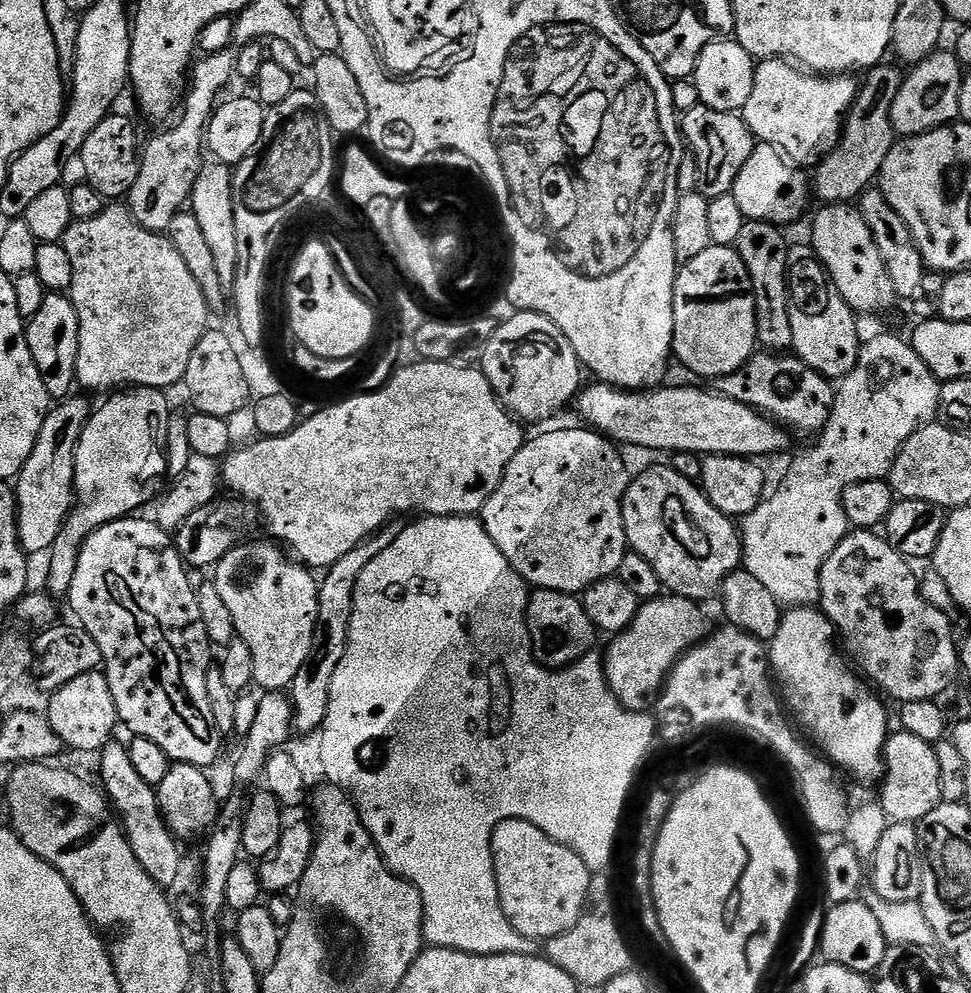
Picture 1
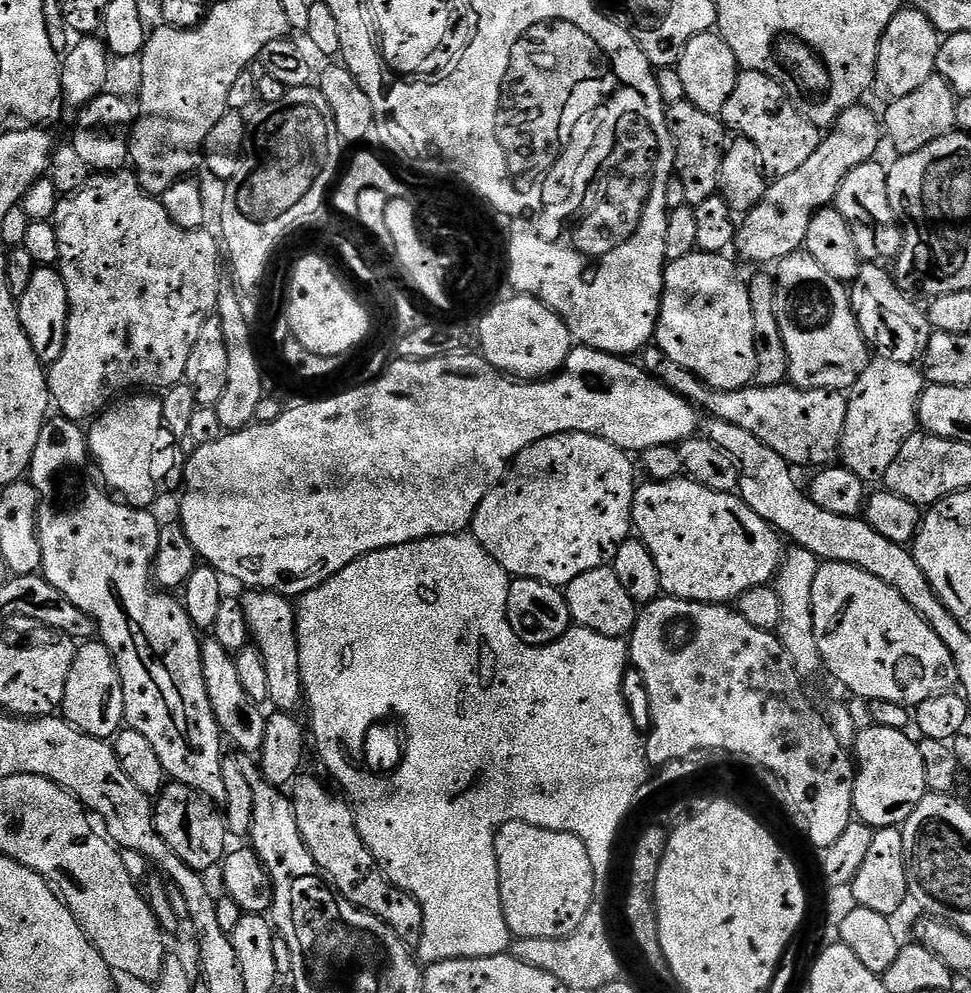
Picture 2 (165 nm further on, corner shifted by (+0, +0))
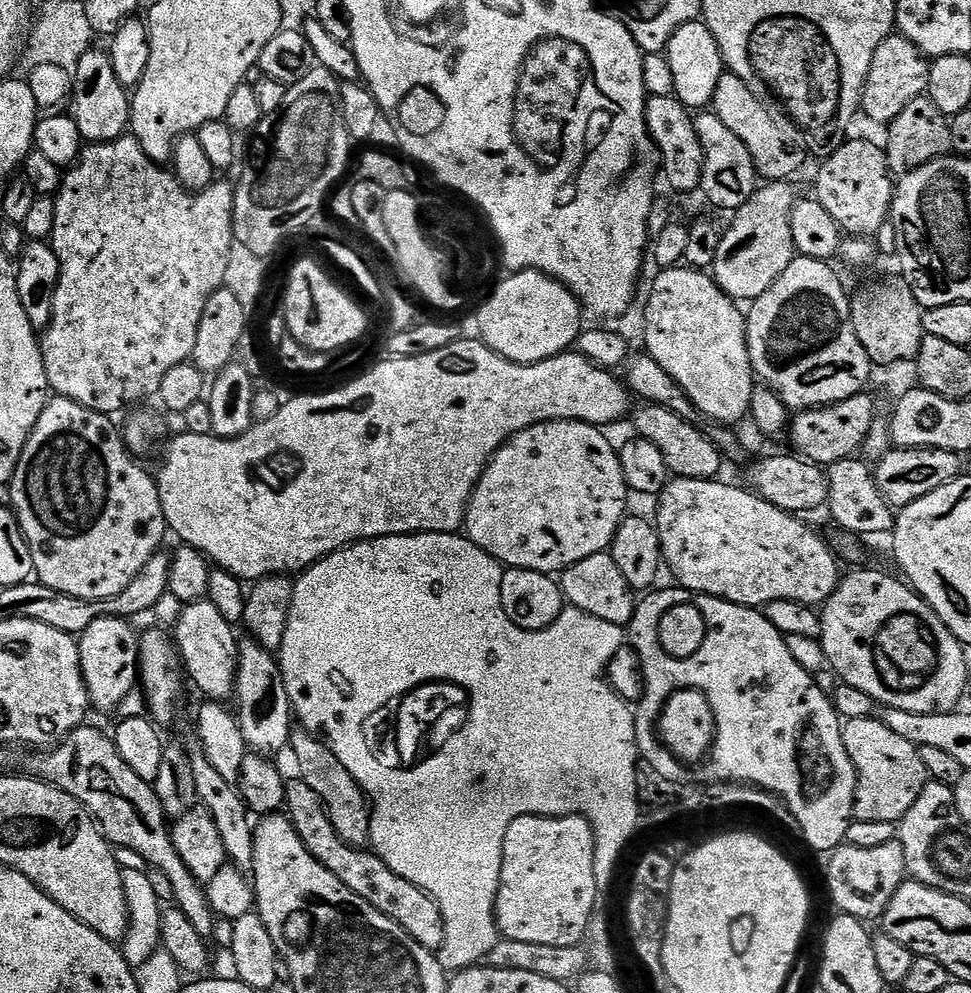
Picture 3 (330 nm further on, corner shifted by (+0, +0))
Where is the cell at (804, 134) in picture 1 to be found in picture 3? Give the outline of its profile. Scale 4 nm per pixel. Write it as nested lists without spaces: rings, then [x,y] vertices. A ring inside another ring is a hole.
[[[725,71],[722,82],[714,94],[710,108],[732,133],[738,134],[750,150],[750,158],[756,167],[757,177],[764,182],[784,182],[799,170],[808,156],[808,144],[805,133],[787,118],[775,116],[762,101],[756,97],[754,89],[748,85],[745,77]]]

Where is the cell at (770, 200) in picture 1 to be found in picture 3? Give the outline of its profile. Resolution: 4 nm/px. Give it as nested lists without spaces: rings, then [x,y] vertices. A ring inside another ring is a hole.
[[[704,110],[695,117],[696,133],[702,142],[704,150],[704,165],[702,166],[702,182],[699,191],[716,208],[741,208],[756,192],[758,177],[756,167],[750,158],[750,150],[746,150],[746,142],[731,132],[711,110]]]

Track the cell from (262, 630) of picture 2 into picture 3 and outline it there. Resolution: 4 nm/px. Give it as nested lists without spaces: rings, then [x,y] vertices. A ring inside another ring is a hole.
[[[297,727],[291,733],[291,752],[296,759],[296,768],[300,771],[297,772],[299,779],[304,780],[306,786],[314,790],[314,794],[318,794],[324,812],[330,818],[330,826],[334,826],[334,834],[338,834],[338,838],[342,838],[342,842],[346,842],[351,848],[367,849],[372,839],[370,805],[350,770],[346,770],[346,766],[342,766],[342,762],[334,758],[330,749],[319,738],[311,736],[305,728]]]

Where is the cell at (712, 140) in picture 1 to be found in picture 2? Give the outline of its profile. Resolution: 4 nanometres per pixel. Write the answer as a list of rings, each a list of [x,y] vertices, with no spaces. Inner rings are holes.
[[[688,99],[671,105],[667,109],[668,127],[676,141],[676,172],[686,186],[688,204],[695,206],[706,202],[706,198],[717,195],[720,190],[720,171],[726,151],[726,129],[713,113],[698,110]]]

